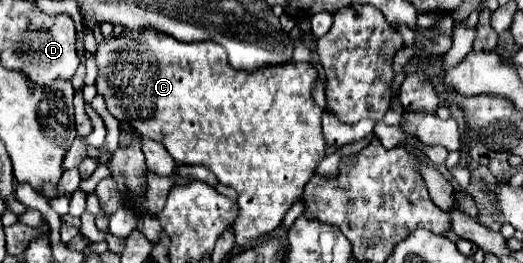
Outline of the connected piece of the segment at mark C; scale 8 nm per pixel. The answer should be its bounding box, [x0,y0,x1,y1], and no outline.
[96,31,326,247]

